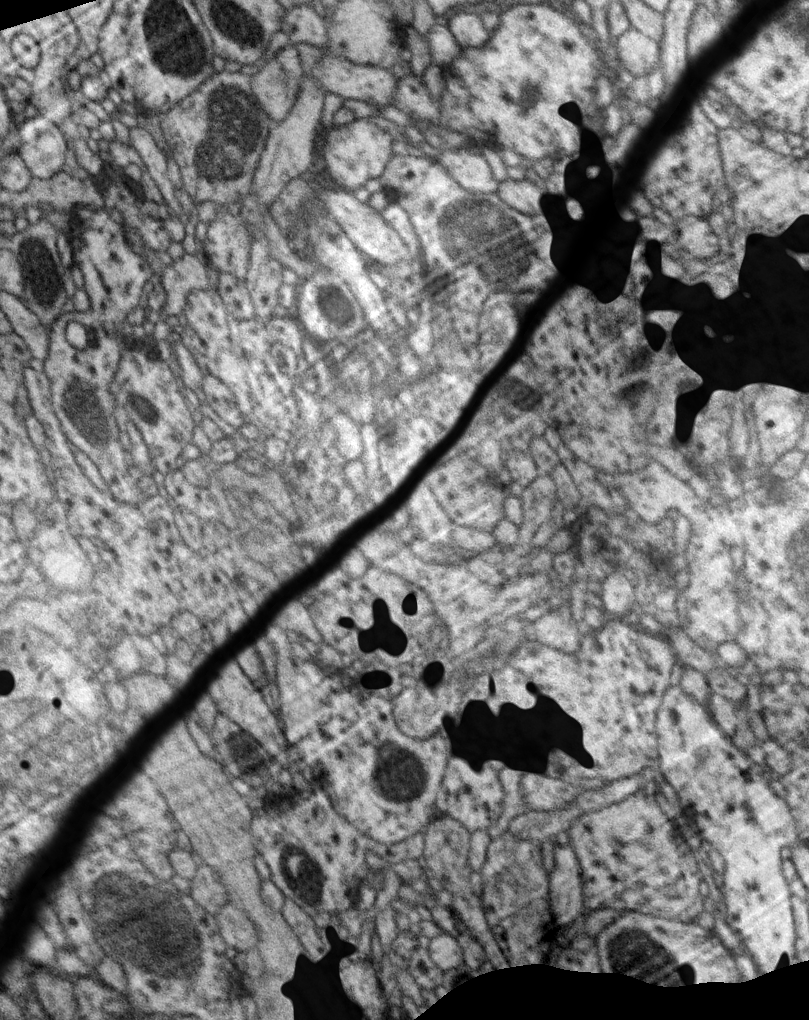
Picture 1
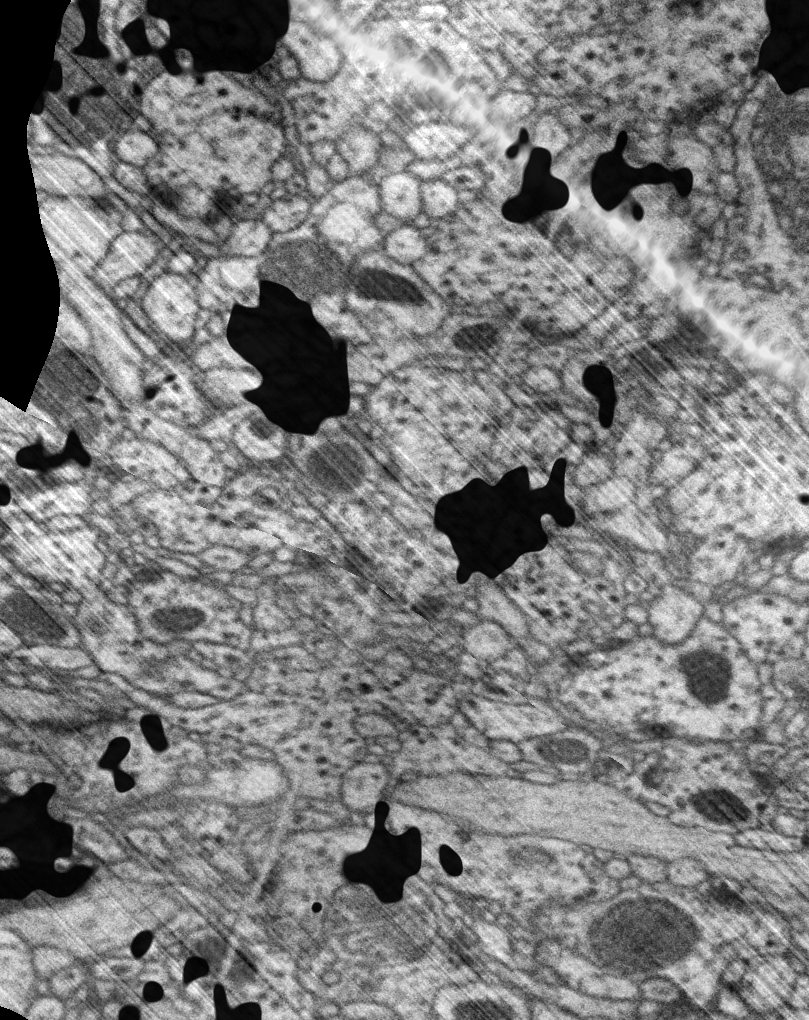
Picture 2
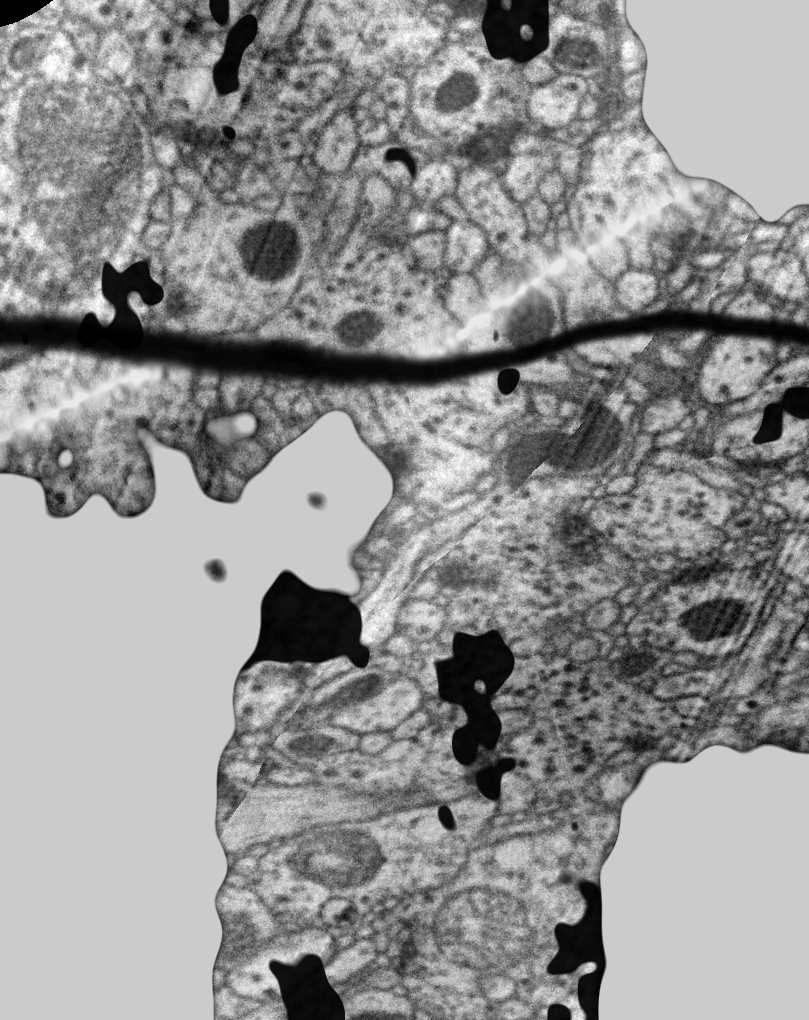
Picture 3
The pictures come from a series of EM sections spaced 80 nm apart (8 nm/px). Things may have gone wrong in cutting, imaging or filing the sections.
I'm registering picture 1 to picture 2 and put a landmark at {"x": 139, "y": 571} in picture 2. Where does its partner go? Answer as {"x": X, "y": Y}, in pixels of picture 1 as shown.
{"x": 148, "y": 340}

